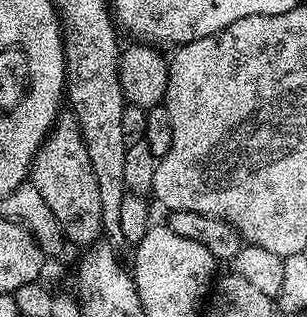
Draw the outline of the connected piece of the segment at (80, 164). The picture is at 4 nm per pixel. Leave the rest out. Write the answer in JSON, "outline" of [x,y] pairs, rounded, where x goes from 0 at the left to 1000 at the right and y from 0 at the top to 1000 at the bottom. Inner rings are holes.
{"outline":[[[205,353],[179,375],[166,420],[130,454],[114,502],[101,508],[94,574],[121,593],[121,606],[134,606],[134,631],[160,644],[173,681],[192,697],[192,726],[228,773],[235,763],[254,782],[280,782],[326,760],[336,697],[316,555],[303,555],[290,467],[277,467],[277,442],[241,360]]]}

